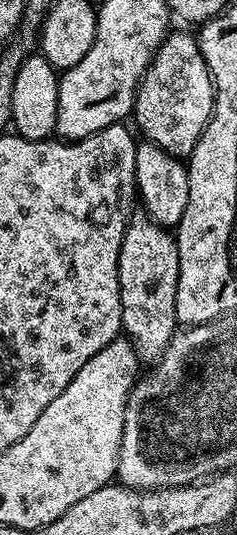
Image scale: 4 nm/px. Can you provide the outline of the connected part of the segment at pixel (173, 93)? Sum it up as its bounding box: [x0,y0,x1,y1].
[131,31,214,159]

